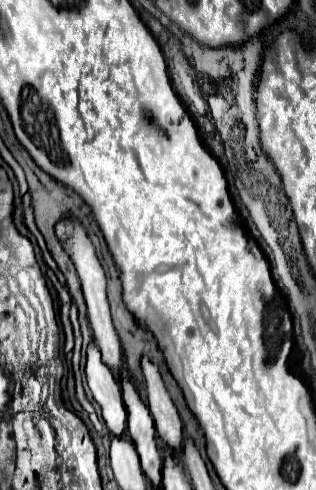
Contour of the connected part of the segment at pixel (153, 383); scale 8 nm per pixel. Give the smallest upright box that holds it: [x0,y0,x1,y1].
[142,358,182,450]

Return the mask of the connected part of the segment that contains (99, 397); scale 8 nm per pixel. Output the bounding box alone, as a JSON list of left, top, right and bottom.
[86,344,126,436]

